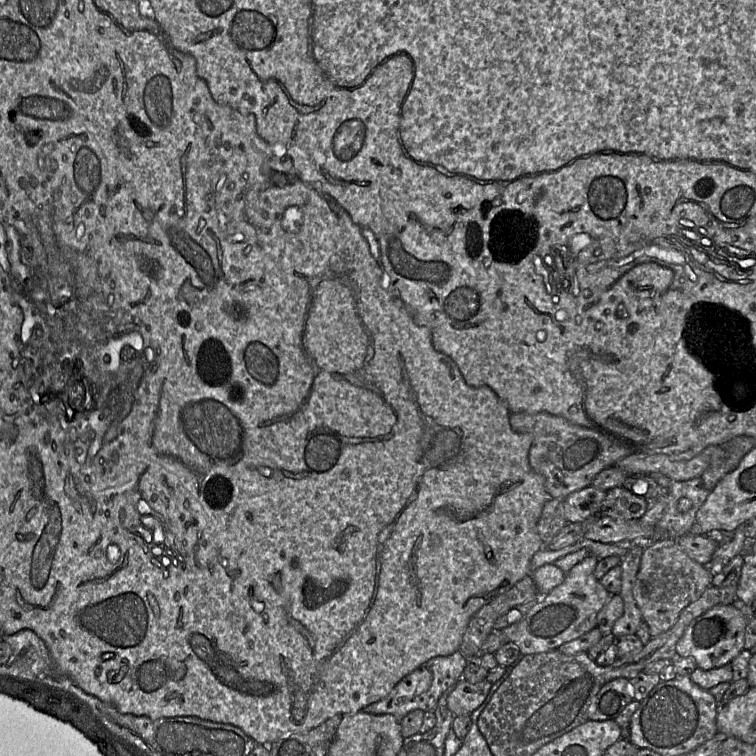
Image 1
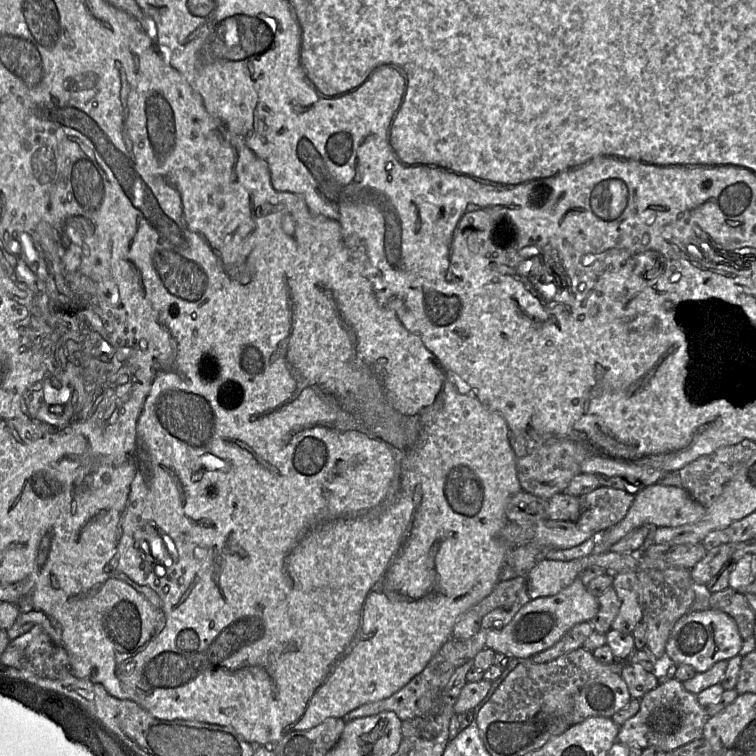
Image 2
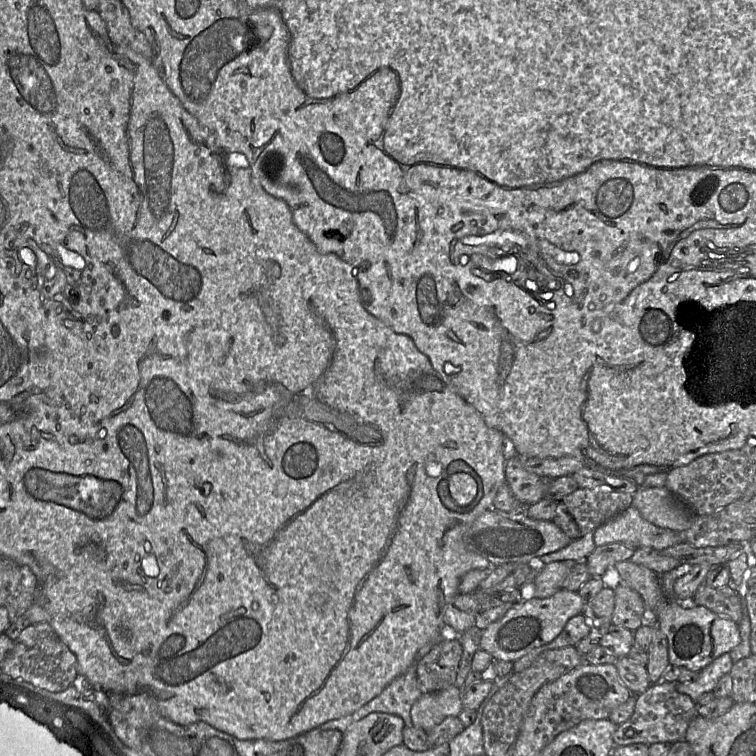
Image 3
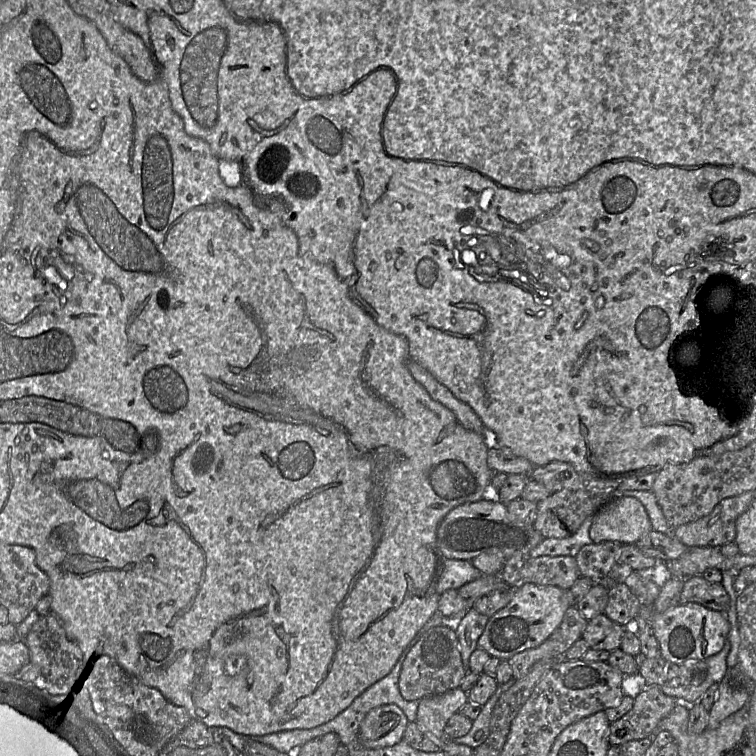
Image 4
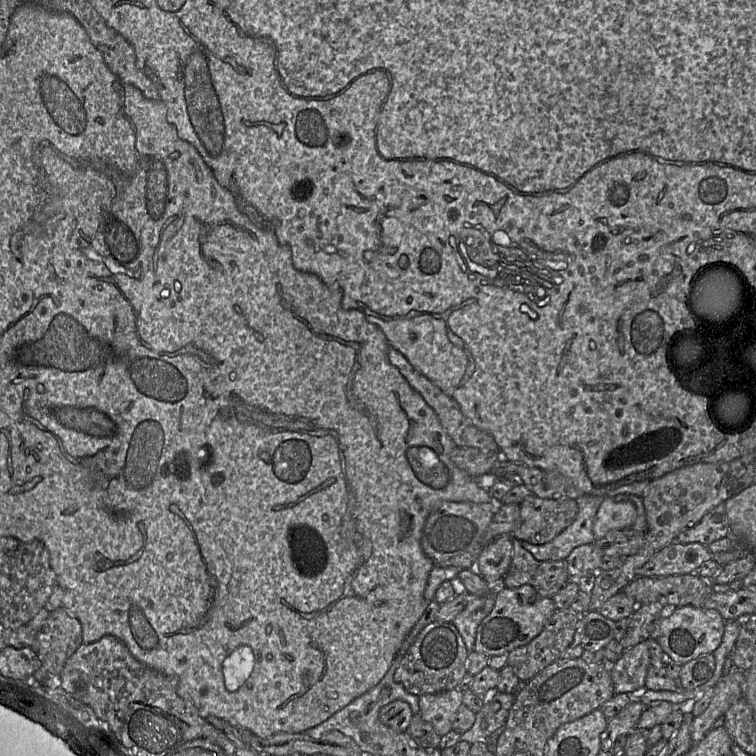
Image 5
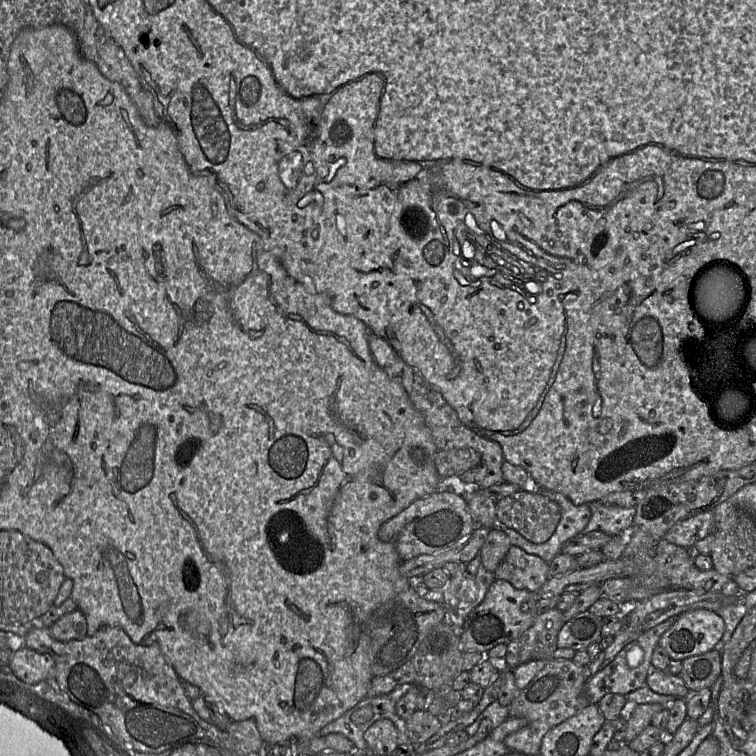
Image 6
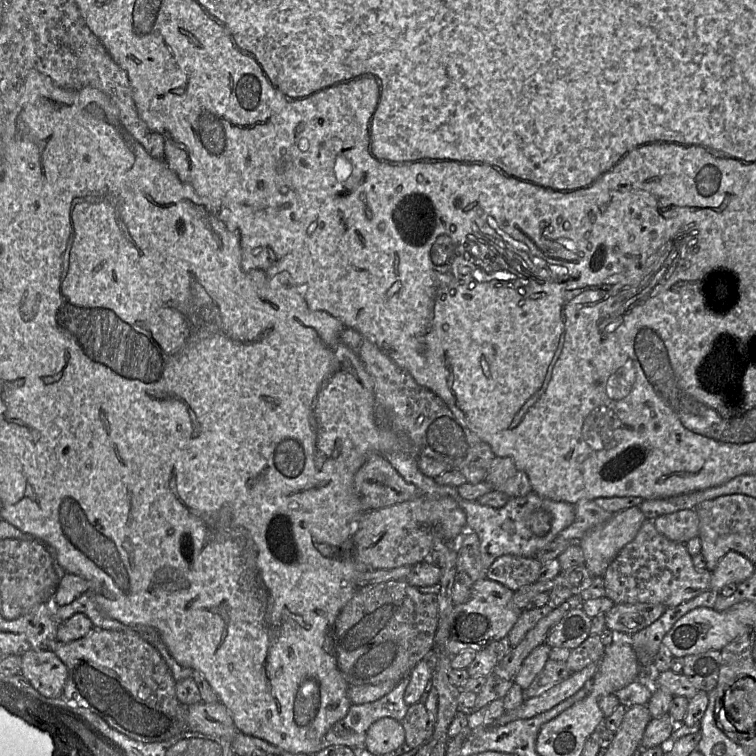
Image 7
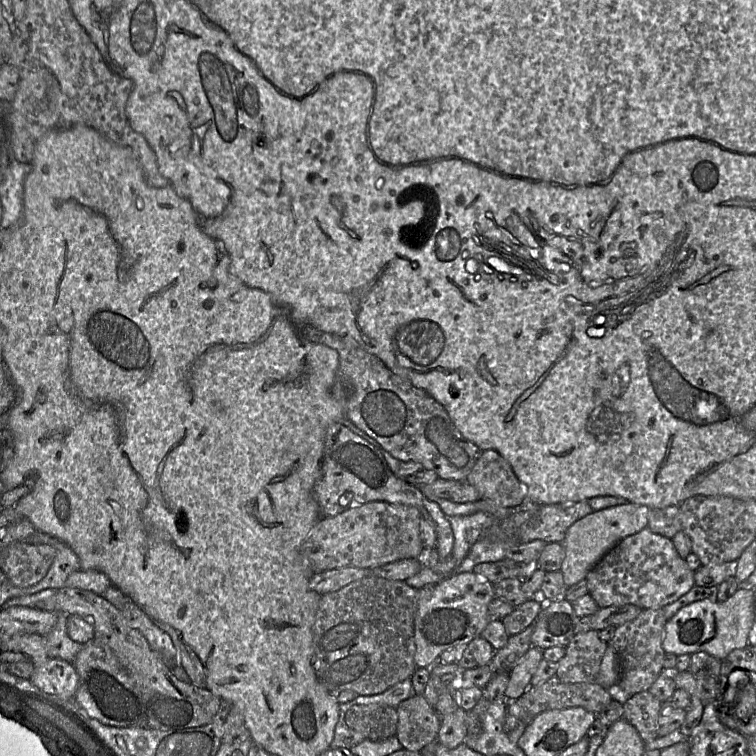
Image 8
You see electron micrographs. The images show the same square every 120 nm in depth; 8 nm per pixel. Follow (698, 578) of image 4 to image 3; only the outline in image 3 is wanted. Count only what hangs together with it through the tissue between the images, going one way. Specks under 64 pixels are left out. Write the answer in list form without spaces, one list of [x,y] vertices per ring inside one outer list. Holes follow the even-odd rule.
[[[703,583],[692,597],[694,604],[731,618],[735,623],[742,619],[742,602],[738,592],[728,585],[714,588]]]

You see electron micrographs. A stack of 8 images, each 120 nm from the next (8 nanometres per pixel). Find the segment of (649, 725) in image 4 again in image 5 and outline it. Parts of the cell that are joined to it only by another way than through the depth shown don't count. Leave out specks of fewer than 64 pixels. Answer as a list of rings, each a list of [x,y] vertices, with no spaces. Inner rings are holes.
[[[640,700],[632,701],[623,708],[616,716],[607,721],[606,729],[601,733],[601,750],[608,752],[616,739],[621,735],[629,735],[637,728],[638,721],[647,708]]]

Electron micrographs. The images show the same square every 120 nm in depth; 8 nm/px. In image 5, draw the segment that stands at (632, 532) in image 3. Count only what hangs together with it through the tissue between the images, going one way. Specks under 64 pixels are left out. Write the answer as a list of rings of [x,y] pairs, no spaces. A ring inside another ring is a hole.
[[[607,496],[597,510],[593,533],[601,539],[613,530],[629,528],[636,520],[636,507],[628,501],[615,501]]]

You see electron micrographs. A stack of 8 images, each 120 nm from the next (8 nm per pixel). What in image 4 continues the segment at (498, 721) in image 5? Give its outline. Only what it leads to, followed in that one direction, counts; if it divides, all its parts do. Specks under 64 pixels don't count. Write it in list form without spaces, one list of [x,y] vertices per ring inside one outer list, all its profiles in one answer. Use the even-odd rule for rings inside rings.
[[[511,678],[504,684],[498,684],[495,693],[488,699],[488,701],[482,706],[478,717],[473,721],[472,728],[465,736],[452,739],[456,744],[464,744],[471,748],[477,748],[480,746],[490,734],[490,721],[492,711],[495,707],[499,697],[506,692],[514,683],[516,679]]]

